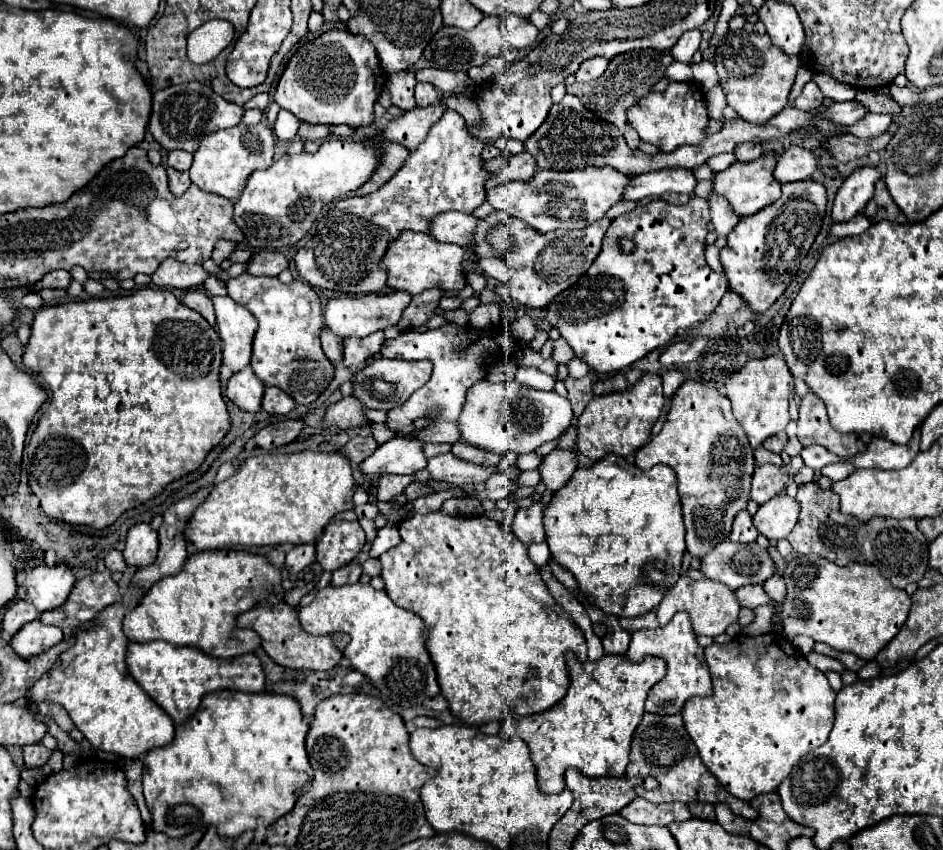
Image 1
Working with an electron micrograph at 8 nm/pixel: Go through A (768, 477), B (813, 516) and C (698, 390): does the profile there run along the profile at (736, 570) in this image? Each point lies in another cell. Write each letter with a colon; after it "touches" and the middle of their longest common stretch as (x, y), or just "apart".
A: apart
B: apart
C: touches (713, 547)

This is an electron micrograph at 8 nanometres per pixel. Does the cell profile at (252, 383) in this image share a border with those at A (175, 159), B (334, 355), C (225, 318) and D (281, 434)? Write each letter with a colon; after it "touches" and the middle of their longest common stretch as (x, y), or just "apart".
A: apart
B: apart
C: touches (241, 368)
D: apart

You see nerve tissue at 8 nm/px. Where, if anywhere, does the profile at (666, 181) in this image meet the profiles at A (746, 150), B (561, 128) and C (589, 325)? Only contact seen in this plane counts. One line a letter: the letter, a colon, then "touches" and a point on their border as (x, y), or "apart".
A: apart
B: touches (662, 169)
C: touches (650, 199)

